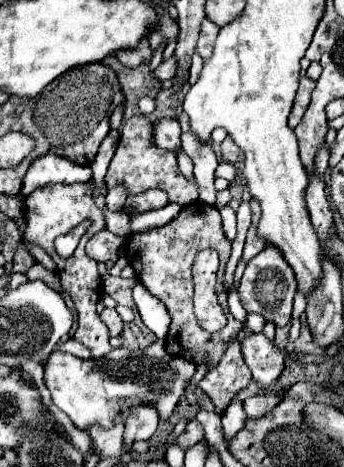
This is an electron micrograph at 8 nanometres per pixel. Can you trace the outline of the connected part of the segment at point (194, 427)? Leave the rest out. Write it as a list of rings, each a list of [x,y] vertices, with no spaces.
[[[191,421],[191,423],[187,423],[187,429],[175,439],[175,443],[179,443],[183,449],[187,449],[189,445],[195,445],[197,441],[201,441],[203,439],[203,429],[201,429],[201,425],[197,423],[197,421]]]

